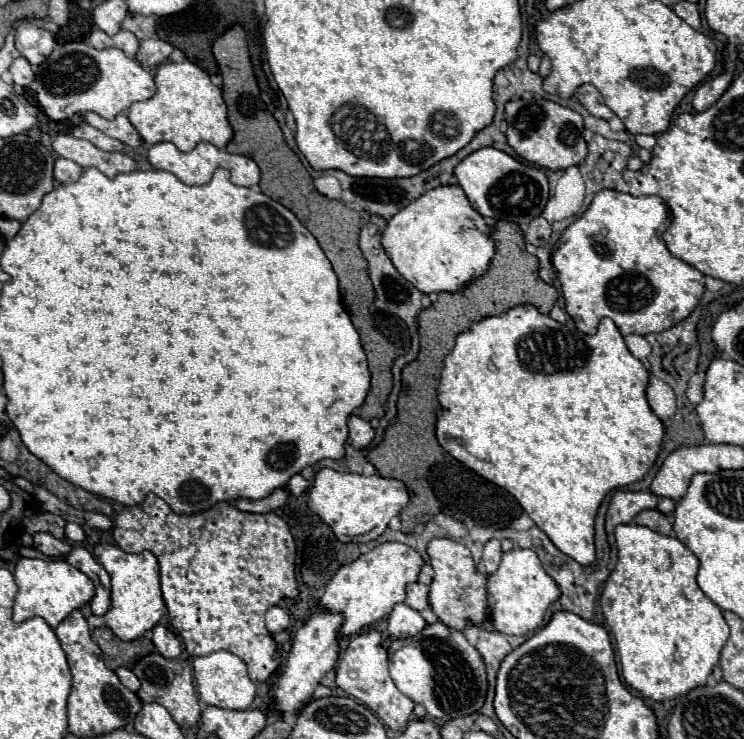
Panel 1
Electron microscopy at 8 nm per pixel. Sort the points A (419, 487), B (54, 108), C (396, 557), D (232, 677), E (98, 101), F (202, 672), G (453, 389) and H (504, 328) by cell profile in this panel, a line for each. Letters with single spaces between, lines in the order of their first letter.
A
B E
C
D F
G H

